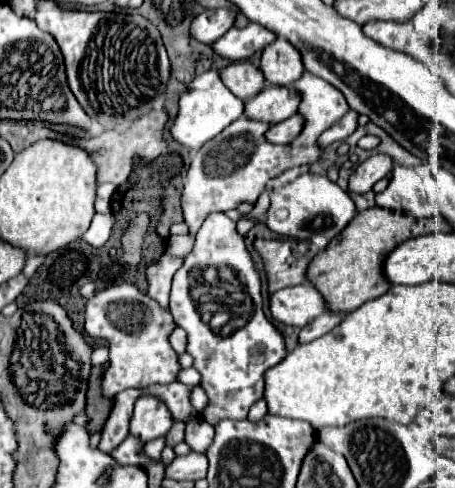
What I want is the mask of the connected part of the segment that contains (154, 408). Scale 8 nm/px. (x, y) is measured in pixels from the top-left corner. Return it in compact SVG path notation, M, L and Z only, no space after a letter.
M141 397L135 403L133 417L129 421L129 435L137 437L141 443L163 437L171 429L169 409L155 397Z

